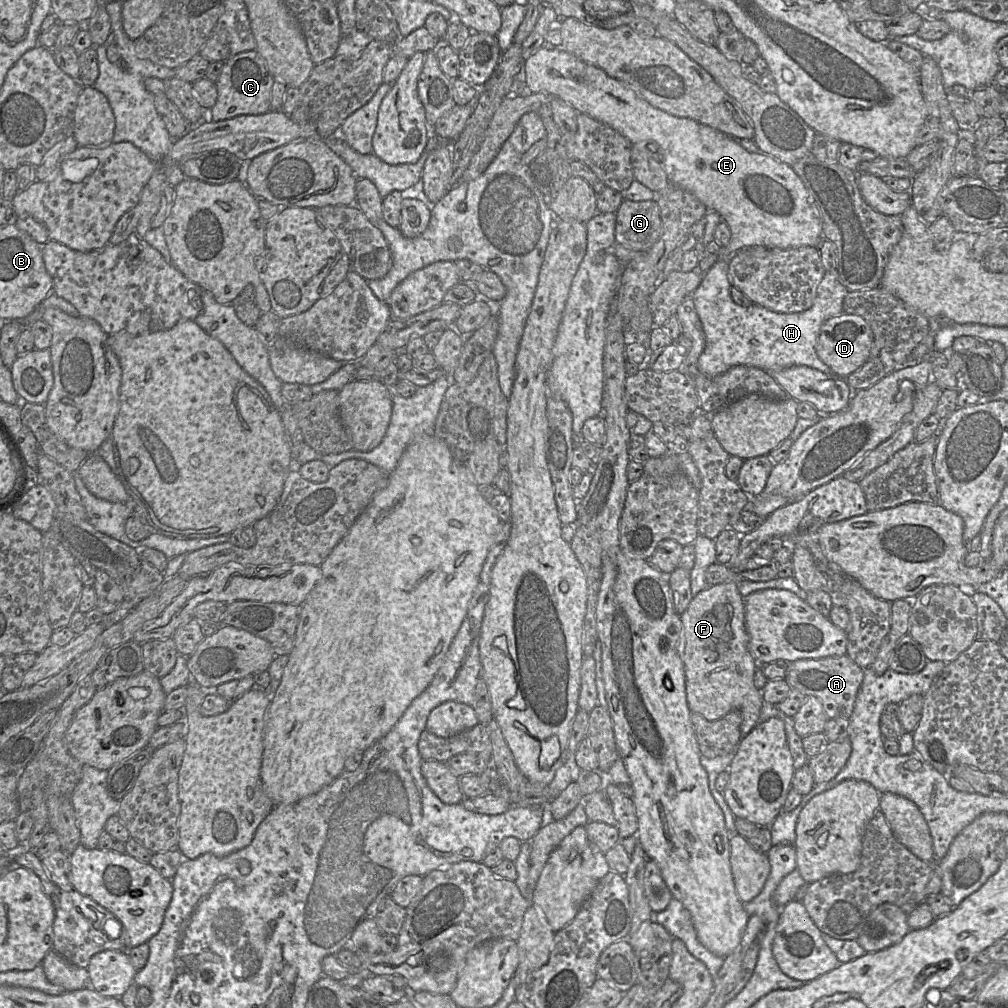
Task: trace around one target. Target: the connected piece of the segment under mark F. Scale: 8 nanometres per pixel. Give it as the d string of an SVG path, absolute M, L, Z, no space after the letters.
M737 583L717 584L699 592L692 598L687 610L680 615L680 619L683 625L683 664L685 670L686 698L690 711L702 715L708 721L715 721L721 719L732 710L739 710L743 715L743 721L740 727L743 738L758 724L763 698L762 691L758 690L754 685L754 674L757 670L757 664L748 649L749 636L745 625L745 598L740 594Z

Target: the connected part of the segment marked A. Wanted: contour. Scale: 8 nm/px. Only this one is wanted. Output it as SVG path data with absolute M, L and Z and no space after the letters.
M845 654L839 657L800 659L789 662L784 679L792 689L797 689L805 696L818 698L828 719L848 719L853 712L856 696L863 678L863 669Z

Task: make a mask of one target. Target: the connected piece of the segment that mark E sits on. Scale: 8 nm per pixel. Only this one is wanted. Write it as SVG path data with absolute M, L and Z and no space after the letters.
M542 46L526 58L523 67L525 83L531 92L546 92L566 101L578 113L585 113L610 126L632 144L641 141L656 142L660 151L661 164L670 184L692 193L709 211L714 211L721 216L730 228L730 242L722 246L718 254L705 253L697 265L703 273L707 272L718 260L728 260L735 253L747 247L764 246L779 249L819 247L823 241L819 208L790 165L762 152L751 153L734 138L708 125L690 118L673 116L652 106L630 87L610 77L601 68L585 63L561 47Z

